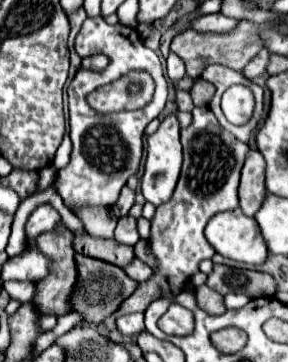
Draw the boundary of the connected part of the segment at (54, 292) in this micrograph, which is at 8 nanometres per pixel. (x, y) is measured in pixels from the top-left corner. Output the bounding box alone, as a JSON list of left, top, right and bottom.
[32,224,76,316]

